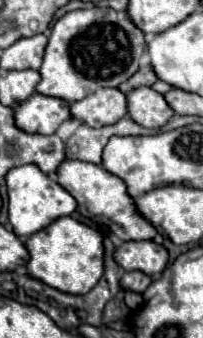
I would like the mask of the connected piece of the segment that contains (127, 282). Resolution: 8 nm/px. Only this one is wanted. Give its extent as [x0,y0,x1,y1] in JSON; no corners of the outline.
[121,270,151,292]

